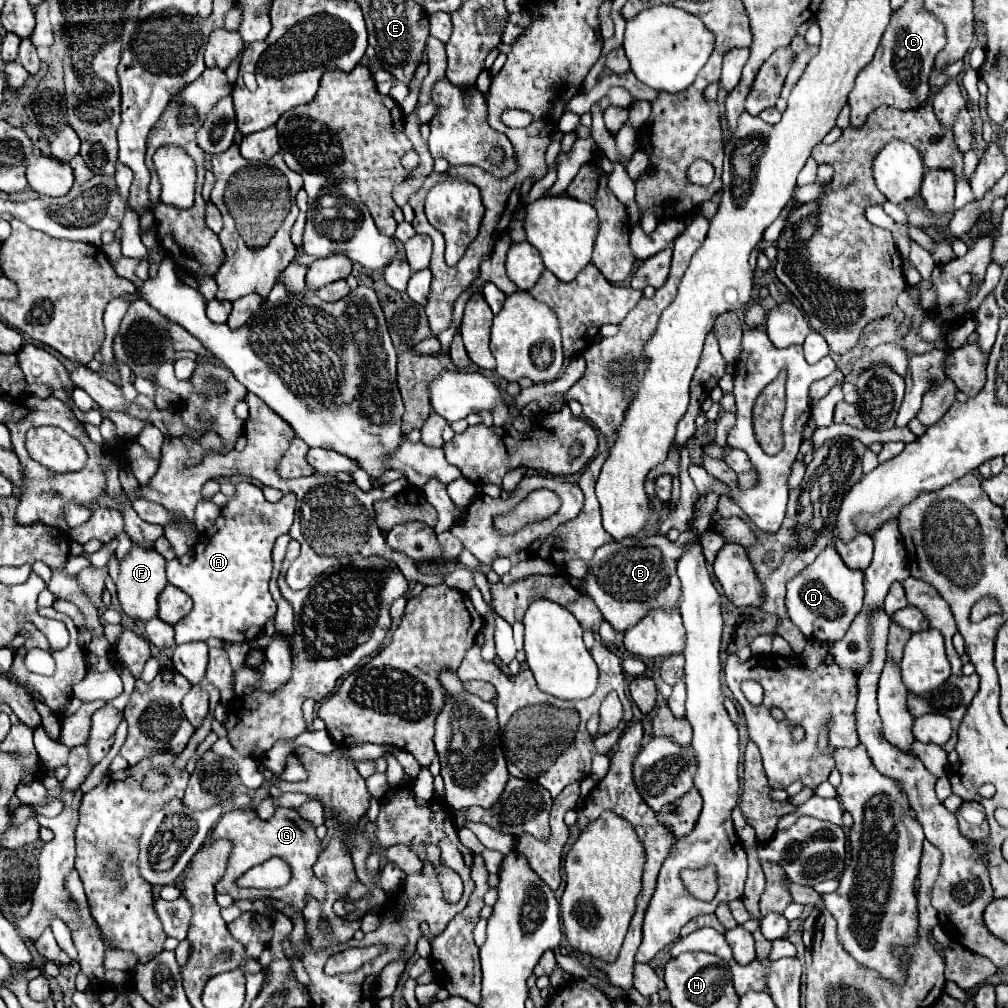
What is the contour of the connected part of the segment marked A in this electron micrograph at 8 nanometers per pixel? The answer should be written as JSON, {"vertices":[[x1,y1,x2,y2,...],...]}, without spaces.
{"vertices":[[239,482,237,496,221,510,215,526,201,534,193,550,193,562,185,565,177,558,166,562,168,583,189,594,193,600,193,610,175,624,177,644,209,638,233,644,247,642,247,634,251,632,249,628,253,628,253,638,257,638,265,622,277,612,275,600,269,592,273,570,271,548,277,536,289,532,293,512,295,498,291,498,291,494,283,496,277,504,271,504,265,500,261,488,249,482]]}

